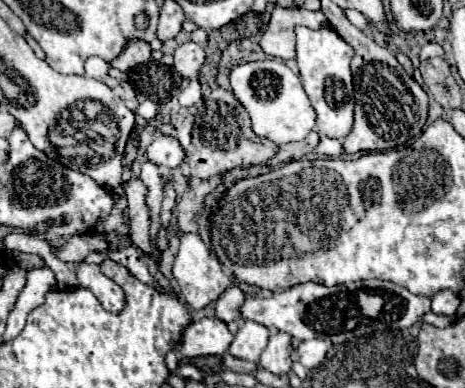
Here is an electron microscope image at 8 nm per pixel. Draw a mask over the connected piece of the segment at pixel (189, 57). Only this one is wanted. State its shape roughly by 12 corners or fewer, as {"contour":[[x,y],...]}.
{"contour":[[195,42],[175,50],[175,72],[183,80],[197,78],[205,50]]}

